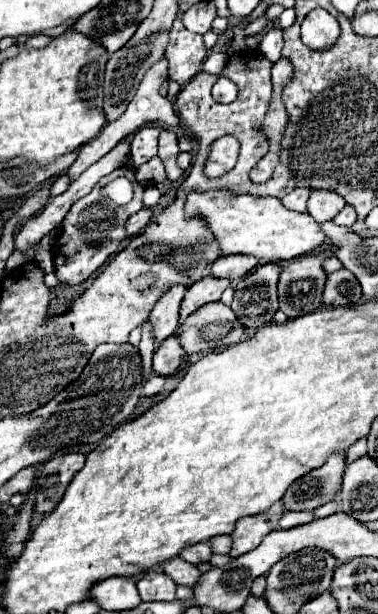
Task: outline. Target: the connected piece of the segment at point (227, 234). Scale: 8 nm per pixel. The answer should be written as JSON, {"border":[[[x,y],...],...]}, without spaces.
{"border":[[[210,190],[210,192],[192,192],[186,200],[186,214],[200,214],[208,220],[224,256],[230,254],[252,254],[268,262],[292,260],[314,250],[320,250],[328,238],[308,214],[290,212],[276,198],[252,198],[252,196],[234,196],[228,190]]]}

